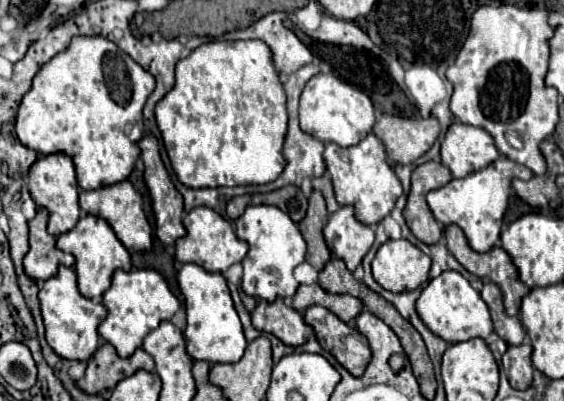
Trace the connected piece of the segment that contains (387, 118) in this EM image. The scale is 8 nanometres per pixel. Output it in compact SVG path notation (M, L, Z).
M383 115L375 123L373 131L383 141L391 163L411 165L431 149L441 133L441 127L435 117L403 119L395 115Z

